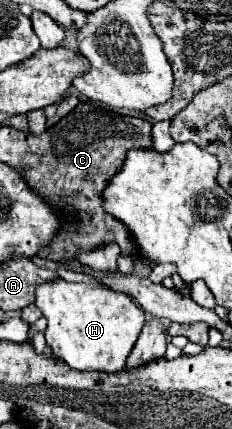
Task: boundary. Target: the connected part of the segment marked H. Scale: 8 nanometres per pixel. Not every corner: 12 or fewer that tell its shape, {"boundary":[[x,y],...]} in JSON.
{"boundary":[[54,279],[36,307],[52,355],[124,369],[144,323],[126,293]]}

